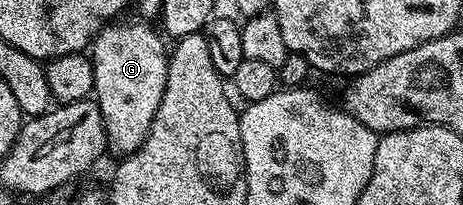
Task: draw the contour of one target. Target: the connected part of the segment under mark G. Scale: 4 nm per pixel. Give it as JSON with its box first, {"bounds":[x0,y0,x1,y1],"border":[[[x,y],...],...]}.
{"bounds":[88,20,168,155],"border":[[[119,20],[105,25],[94,38],[88,53],[94,68],[92,97],[104,119],[107,146],[115,149],[118,155],[134,153],[144,143],[160,107],[160,99],[164,99],[168,79],[168,45],[165,45],[163,34],[150,26],[153,24],[137,20]]]}

